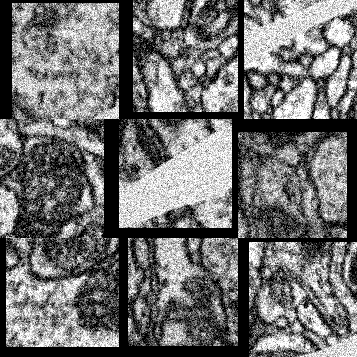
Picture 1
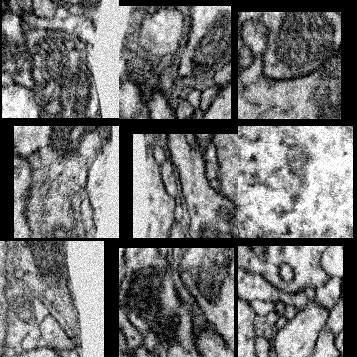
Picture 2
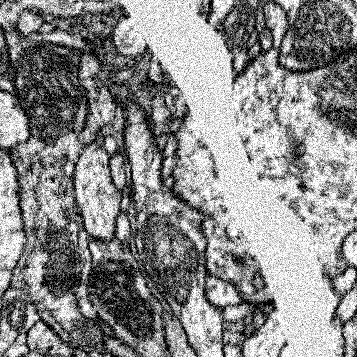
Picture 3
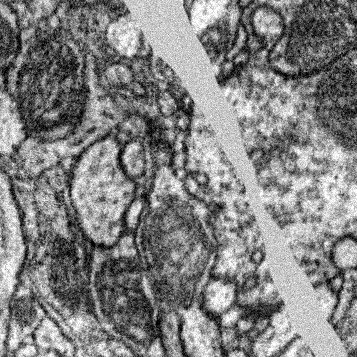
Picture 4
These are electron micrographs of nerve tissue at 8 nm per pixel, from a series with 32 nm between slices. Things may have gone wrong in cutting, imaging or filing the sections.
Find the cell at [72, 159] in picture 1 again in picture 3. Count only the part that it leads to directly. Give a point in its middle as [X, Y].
[43, 79]

